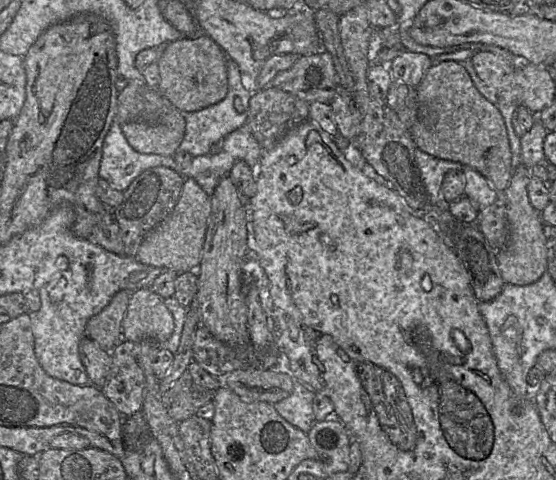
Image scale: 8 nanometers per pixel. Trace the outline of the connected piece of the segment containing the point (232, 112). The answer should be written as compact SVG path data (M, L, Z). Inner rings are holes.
M227 57L228 91L220 102L194 112L182 113L185 120L184 137L178 150L188 152L192 157L206 155L214 144L245 125L249 100L252 95L242 86L242 74L238 65Z

